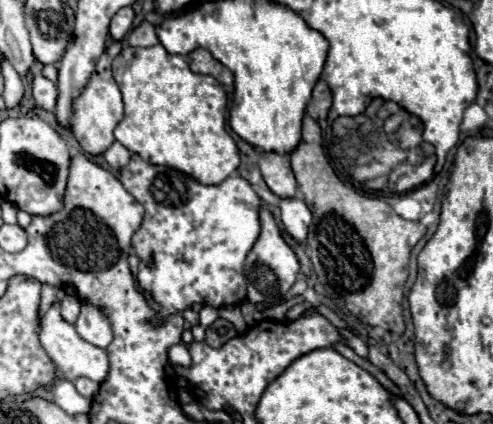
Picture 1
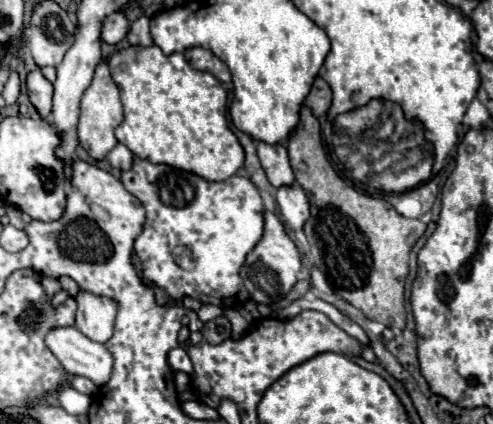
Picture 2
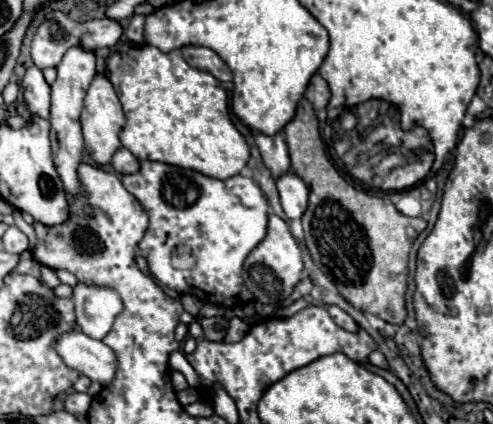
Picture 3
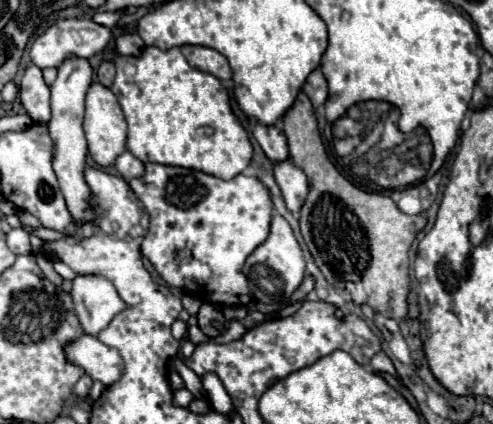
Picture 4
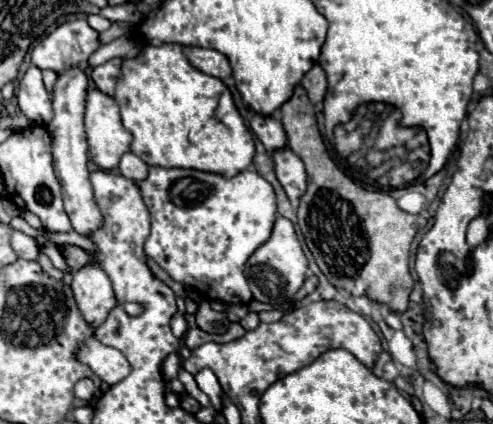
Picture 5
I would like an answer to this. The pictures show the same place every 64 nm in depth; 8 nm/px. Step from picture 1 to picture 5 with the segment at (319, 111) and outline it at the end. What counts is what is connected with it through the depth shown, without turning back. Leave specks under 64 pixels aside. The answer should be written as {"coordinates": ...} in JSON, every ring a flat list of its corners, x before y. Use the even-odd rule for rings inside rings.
{"coordinates":[[316,64,304,78,302,78,302,86,308,92,308,98,312,100,312,104,320,104,326,96,326,74,324,70]]}

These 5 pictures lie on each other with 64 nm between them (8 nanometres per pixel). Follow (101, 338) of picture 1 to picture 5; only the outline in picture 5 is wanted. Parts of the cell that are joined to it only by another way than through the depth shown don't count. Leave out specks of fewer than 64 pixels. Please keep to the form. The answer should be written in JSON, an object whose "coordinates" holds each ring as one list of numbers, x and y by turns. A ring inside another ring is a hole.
{"coordinates":[[86,266,78,272,74,272,72,280,72,292,78,304,78,310,82,312,84,320,98,328,108,318,108,312,116,308,116,296,112,292,112,284,104,270,98,266]]}

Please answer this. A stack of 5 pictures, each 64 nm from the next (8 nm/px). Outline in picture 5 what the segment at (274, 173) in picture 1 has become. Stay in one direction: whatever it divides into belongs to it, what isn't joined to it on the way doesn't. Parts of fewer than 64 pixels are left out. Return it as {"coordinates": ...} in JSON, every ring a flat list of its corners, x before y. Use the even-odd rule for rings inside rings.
{"coordinates":[[254,116,250,122,252,132,258,136,258,140,264,144,268,154,278,152,280,148,286,148,286,134,278,118,262,118]]}

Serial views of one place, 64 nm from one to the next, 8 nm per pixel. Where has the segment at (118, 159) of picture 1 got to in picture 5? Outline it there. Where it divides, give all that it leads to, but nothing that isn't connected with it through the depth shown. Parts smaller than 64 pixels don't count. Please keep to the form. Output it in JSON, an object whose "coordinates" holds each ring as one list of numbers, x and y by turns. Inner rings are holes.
{"coordinates":[[126,152,122,158,120,158,120,164,118,164,118,170,122,176,134,180,134,182,140,182,146,178,148,174,148,164,142,162,136,154,132,152]]}

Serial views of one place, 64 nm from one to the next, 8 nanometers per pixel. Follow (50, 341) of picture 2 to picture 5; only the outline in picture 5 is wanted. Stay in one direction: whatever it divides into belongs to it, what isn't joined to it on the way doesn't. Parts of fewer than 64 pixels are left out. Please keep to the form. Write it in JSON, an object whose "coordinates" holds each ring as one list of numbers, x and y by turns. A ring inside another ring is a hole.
{"coordinates":[[94,336,82,342,82,346,76,352,76,358,110,386,126,378,130,372,130,364,124,358,124,354,116,348,100,344]]}

